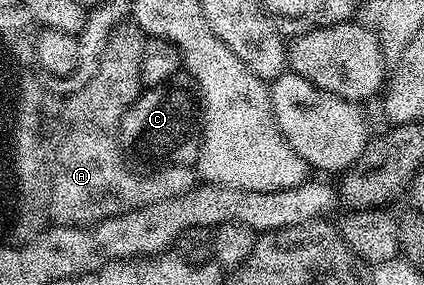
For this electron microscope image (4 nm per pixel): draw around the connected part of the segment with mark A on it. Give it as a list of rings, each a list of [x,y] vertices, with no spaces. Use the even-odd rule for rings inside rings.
[[[122,23],[118,25],[117,29],[111,35],[111,39],[107,39],[107,51],[103,51],[99,67],[95,71],[95,76],[86,83],[84,87],[79,87],[79,91],[74,94],[66,96],[63,103],[65,103],[65,110],[60,110],[59,121],[65,124],[65,138],[59,141],[59,148],[55,153],[55,172],[53,174],[53,190],[51,191],[50,206],[55,210],[55,217],[62,225],[72,225],[74,223],[79,225],[92,225],[95,221],[101,221],[105,217],[118,217],[121,213],[127,211],[135,211],[142,209],[148,205],[155,203],[163,203],[167,199],[175,199],[179,195],[187,195],[187,191],[191,191],[199,184],[199,178],[195,172],[194,166],[180,165],[179,167],[171,167],[170,169],[154,169],[152,171],[138,171],[125,160],[125,153],[121,150],[121,124],[123,123],[123,115],[137,102],[137,98],[143,92],[141,84],[141,76],[139,75],[139,67],[143,60],[143,47],[147,40],[146,34],[142,33],[141,28],[136,23]]]

